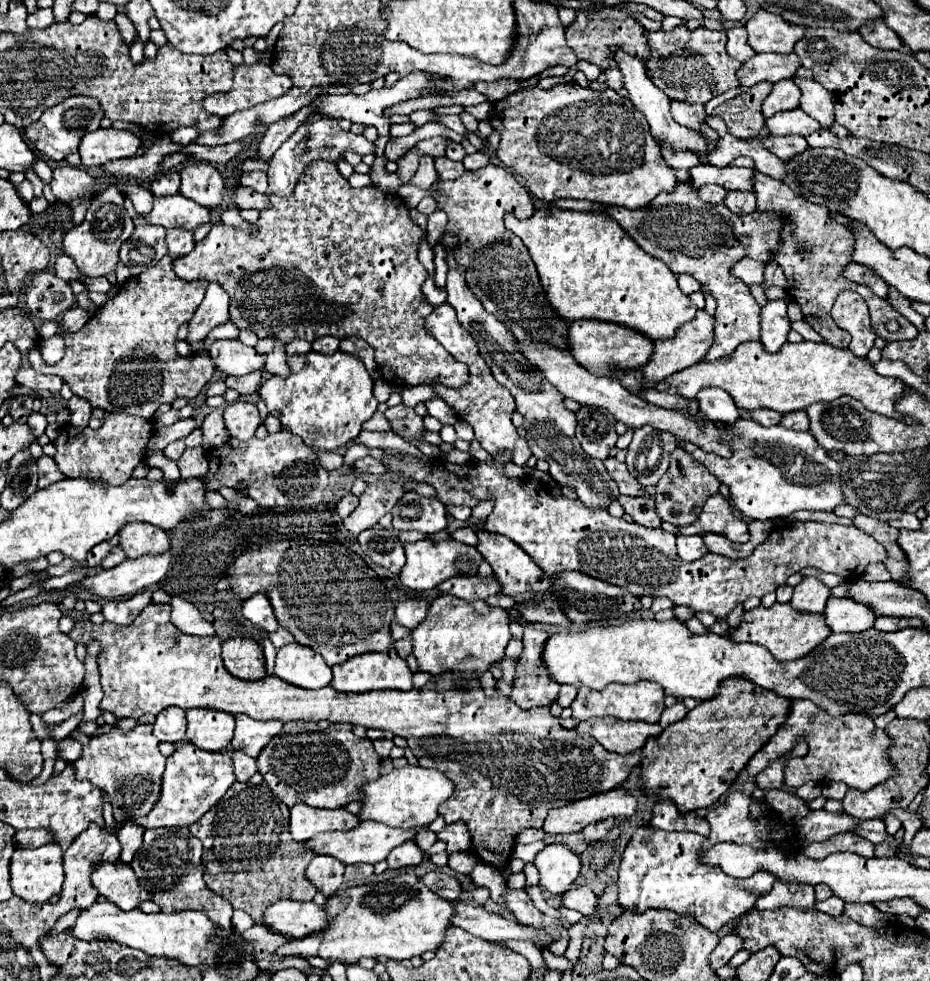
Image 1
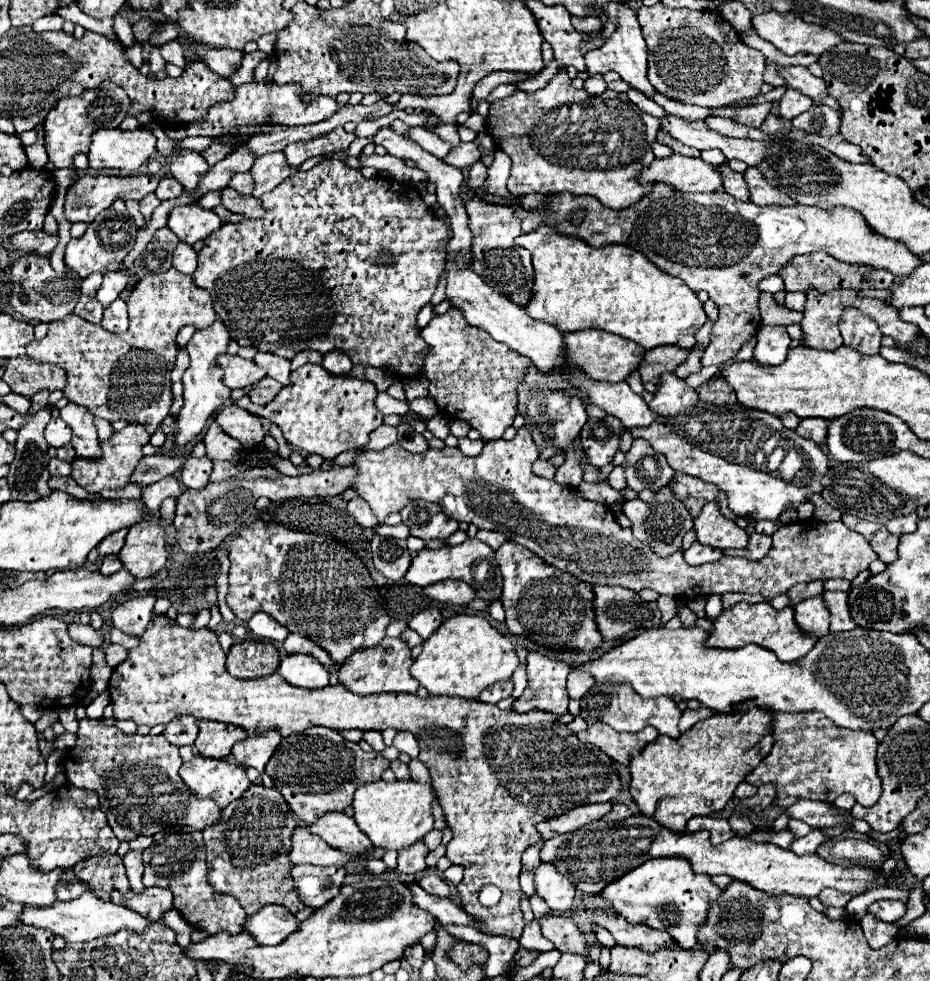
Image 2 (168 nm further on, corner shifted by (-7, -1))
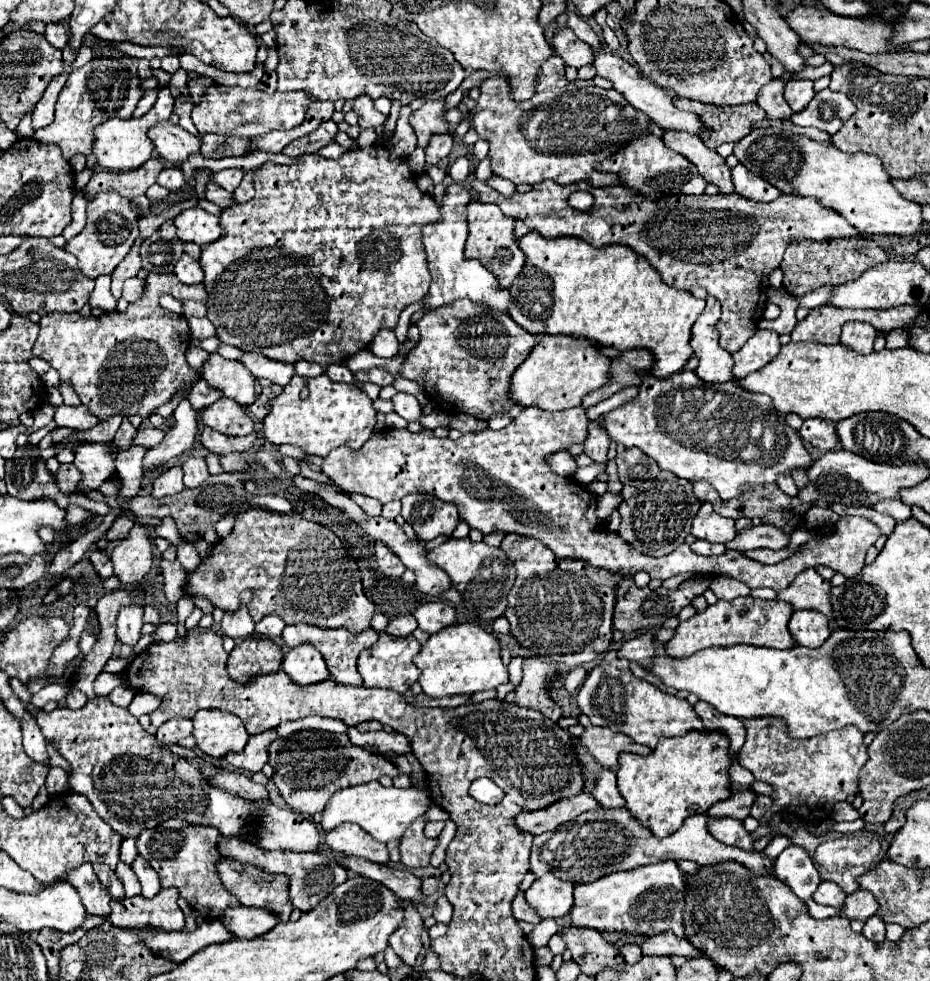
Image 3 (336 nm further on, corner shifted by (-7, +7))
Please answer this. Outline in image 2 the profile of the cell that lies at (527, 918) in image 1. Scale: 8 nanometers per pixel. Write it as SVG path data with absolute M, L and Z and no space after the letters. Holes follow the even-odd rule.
M545 916L541 920L541 932L547 940L555 944L559 952L579 954L589 960L589 944L585 934L577 928L573 918L565 916Z

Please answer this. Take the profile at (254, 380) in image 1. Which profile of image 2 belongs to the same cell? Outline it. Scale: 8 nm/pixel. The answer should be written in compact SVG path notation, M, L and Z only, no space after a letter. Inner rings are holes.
M265 378L265 380L261 380L253 390L251 390L251 400L253 402L257 402L259 404L259 398L263 398L263 396L267 396L267 402L265 404L269 404L273 398L271 396L275 396L277 392L281 390L281 384L279 382L275 382L275 380L271 380L271 378Z

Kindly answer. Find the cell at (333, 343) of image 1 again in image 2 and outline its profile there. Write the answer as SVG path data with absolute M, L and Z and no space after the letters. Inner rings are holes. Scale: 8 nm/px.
M329 352L325 358L323 358L323 368L333 374L333 376L347 376L349 370L351 370L351 360L345 358L341 352Z

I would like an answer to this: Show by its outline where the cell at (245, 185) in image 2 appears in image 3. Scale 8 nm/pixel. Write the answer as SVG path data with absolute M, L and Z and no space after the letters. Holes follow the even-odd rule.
M229 168L229 170L221 170L215 174L215 184L219 184L221 188L235 192L235 188L241 184L243 178L243 170L239 168Z

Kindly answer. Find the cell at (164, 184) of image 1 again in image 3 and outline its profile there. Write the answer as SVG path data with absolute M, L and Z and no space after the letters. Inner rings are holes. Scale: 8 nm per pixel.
M167 166L167 168L163 168L161 174L157 176L157 184L159 184L159 186L165 186L167 190L173 192L173 190L183 188L185 176L183 176L181 168L177 168L177 166Z

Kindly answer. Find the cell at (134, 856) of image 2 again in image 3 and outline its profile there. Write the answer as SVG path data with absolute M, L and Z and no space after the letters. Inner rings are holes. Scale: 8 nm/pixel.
M137 856L135 862L131 864L131 870L137 874L137 878L139 878L139 882L141 882L141 888L143 888L141 894L143 894L145 898L153 898L153 896L161 890L161 886L159 886L159 876L157 876L157 872L147 864L145 858Z

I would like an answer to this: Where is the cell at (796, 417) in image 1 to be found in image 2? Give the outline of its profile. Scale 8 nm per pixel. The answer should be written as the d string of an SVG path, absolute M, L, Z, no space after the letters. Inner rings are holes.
M819 418L801 420L797 426L797 434L813 440L815 444L823 444L827 438L827 420L819 420Z

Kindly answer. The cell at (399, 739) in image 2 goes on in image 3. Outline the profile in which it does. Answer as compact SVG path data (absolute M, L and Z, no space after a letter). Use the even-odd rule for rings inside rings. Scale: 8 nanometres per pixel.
M349 728L347 736L355 746L369 748L371 752L379 752L379 754L385 754L385 752L407 754L407 752L411 752L411 744L409 744L407 736L401 736L399 732L385 732L385 730L359 732L357 728Z

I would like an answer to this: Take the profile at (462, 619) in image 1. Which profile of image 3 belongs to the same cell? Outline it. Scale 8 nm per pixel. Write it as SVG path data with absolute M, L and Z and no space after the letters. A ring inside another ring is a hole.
M451 624L435 634L421 646L421 652L415 656L417 668L421 668L419 684L423 694L431 698L443 698L451 694L471 694L479 690L497 688L499 684L509 682L507 668L501 662L501 644L499 640L483 630L479 624Z

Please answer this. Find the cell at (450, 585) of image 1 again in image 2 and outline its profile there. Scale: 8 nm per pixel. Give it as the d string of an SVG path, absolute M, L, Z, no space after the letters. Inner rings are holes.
M441 580L439 584L431 584L423 588L423 592L441 604L467 604L475 598L475 590L463 584L461 580Z

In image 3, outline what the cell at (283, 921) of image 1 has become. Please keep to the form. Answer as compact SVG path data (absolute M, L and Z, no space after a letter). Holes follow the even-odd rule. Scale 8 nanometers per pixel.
M231 908L231 912L225 912L223 924L227 926L229 932L237 938L257 938L267 934L275 924L279 922L279 916L267 908Z

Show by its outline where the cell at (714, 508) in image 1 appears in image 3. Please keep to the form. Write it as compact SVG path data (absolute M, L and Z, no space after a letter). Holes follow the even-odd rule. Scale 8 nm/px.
M703 502L699 512L693 518L693 528L691 534L695 538L703 538L709 542L729 542L737 536L735 530L735 522L731 518L723 518L719 516L711 504Z

